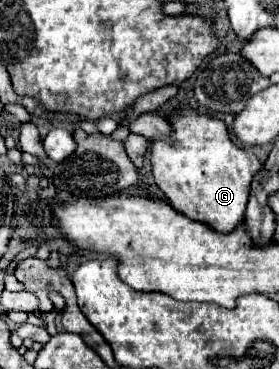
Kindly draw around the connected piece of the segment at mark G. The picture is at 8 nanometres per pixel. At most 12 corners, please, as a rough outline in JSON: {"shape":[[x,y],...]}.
{"shape":[[185,106],[151,142],[155,184],[217,232],[243,222],[261,162]]}

